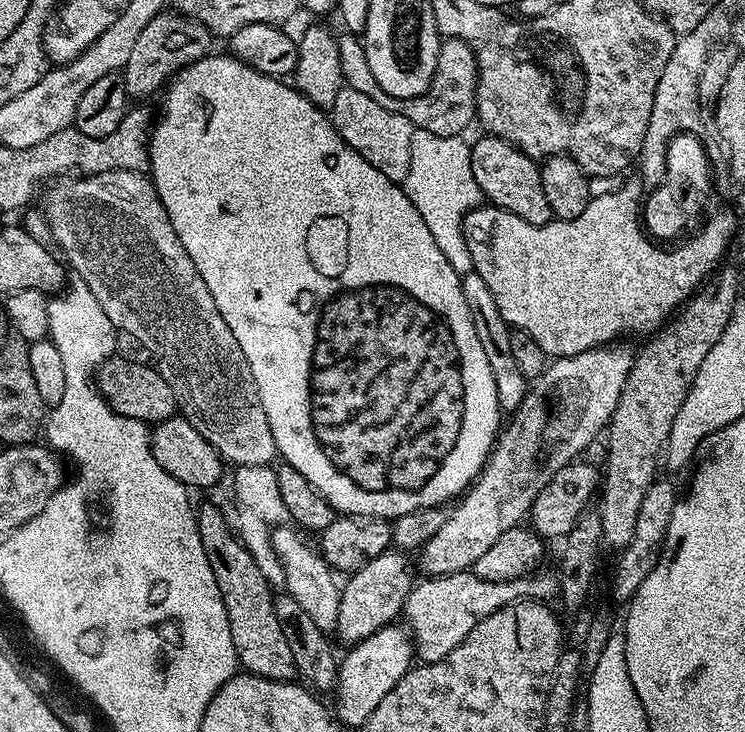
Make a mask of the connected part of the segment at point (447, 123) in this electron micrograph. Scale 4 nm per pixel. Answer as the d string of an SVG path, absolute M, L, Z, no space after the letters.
M344 34L338 39L338 50L342 54L344 83L359 93L366 94L386 110L400 112L413 129L438 134L439 136L460 136L476 120L476 53L465 40L448 38L440 45L438 66L434 78L421 96L415 98L394 98L378 86L378 78L370 74L370 62L366 62L363 43L355 35Z

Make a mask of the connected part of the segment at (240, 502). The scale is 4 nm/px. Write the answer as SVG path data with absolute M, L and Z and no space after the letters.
M271 465L262 466L238 466L235 469L234 492L236 494L236 508L238 510L238 522L235 521L235 529L240 540L254 555L258 563L258 570L265 575L268 584L272 587L281 587L284 583L283 566L277 558L272 544L272 526L285 523L288 511L279 491L277 474Z

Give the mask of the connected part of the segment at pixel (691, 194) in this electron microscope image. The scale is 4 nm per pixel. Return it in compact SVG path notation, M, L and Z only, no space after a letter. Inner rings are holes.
M685 133L674 135L667 147L663 180L657 187L651 189L643 201L642 226L653 239L672 238L676 231L682 231L684 226L690 228L696 222L698 224L710 200L710 194L714 192L712 169L706 151L704 148L694 148L694 144L698 144L698 141L693 136ZM698 154L700 158L694 158Z

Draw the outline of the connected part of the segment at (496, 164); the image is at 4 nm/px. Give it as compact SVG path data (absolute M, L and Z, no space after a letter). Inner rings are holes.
M480 134L476 141L471 141L470 147L470 166L474 170L474 182L478 182L480 195L489 205L506 210L510 214L518 214L518 218L531 224L547 224L553 219L550 202L546 202L546 194L542 191L542 178L537 161L531 160L522 150L497 136Z

